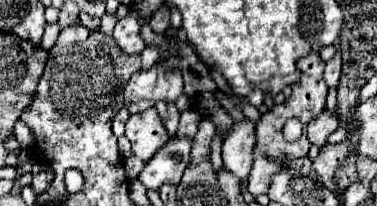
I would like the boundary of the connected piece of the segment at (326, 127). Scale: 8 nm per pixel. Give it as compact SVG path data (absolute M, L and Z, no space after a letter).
M324 109L318 117L314 117L308 123L308 139L310 139L310 143L316 145L316 147L326 145L326 137L338 129L338 121L340 121L338 115Z

